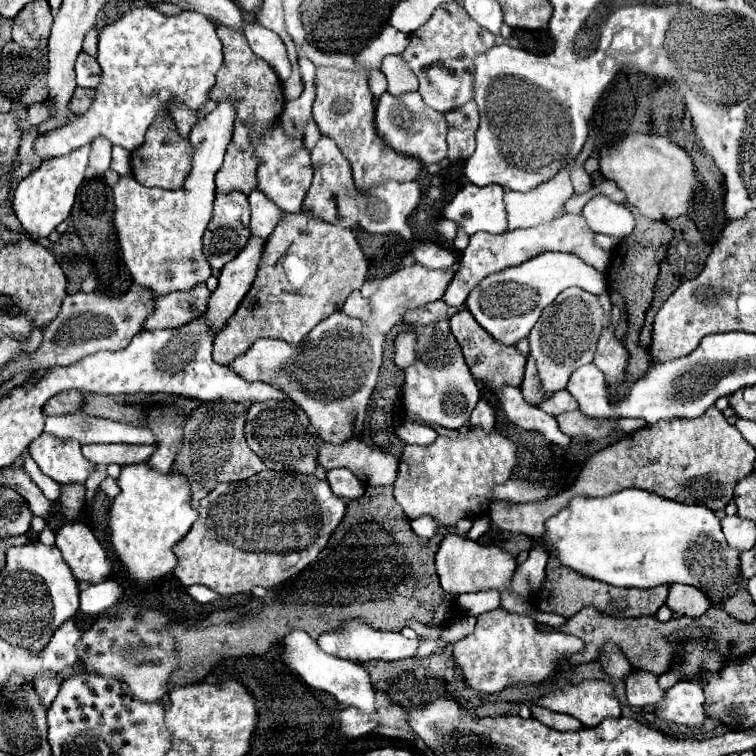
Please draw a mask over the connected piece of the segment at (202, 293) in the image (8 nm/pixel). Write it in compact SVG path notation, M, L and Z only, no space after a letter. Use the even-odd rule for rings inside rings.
M199 284L189 292L171 292L169 296L157 296L153 302L153 314L147 316L143 330L157 330L157 328L179 328L189 320L197 318L207 310L207 300L211 292L207 286Z

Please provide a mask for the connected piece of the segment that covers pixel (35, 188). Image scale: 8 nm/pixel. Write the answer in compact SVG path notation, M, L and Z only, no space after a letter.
M85 144L65 156L41 162L41 166L37 170L33 170L27 178L23 178L19 182L11 206L31 236L47 238L49 232L53 232L57 228L57 224L61 224L63 220L69 218L75 196L84 181L88 161L89 144Z

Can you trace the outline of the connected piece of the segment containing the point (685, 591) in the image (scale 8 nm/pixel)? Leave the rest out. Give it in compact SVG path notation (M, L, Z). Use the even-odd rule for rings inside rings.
M671 584L665 604L675 614L683 616L701 616L711 606L711 602L705 598L703 592L685 584Z

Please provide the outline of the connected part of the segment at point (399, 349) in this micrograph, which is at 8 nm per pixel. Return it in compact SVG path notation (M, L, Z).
M401 332L395 338L395 364L397 368L409 368L417 358L417 332Z

